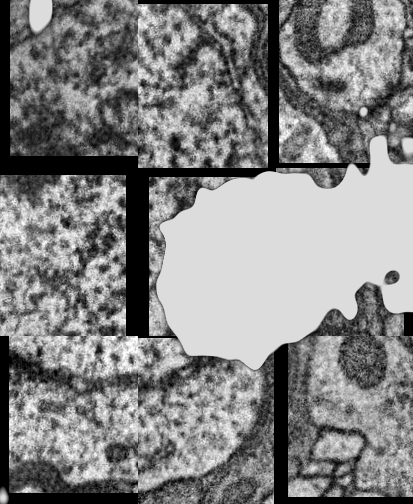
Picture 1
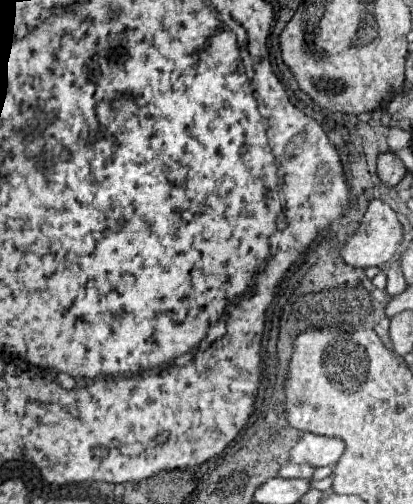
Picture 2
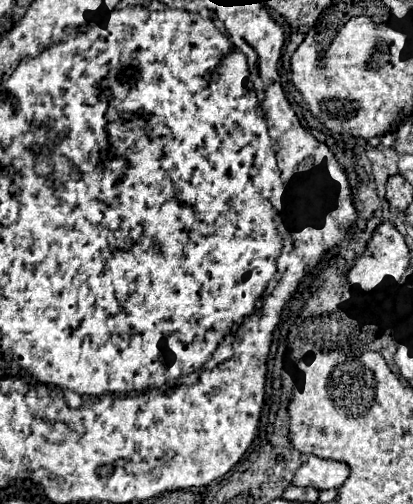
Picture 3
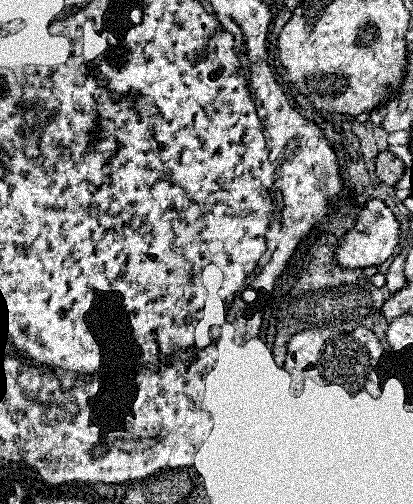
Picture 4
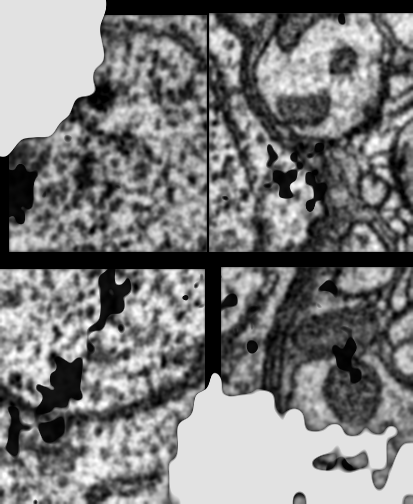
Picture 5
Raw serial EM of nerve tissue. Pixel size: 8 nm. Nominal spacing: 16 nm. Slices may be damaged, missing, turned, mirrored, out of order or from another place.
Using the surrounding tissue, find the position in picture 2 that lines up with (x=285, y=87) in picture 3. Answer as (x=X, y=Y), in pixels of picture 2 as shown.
(x=273, y=65)

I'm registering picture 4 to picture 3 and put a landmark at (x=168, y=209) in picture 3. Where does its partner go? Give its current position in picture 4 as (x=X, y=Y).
(x=158, y=189)

